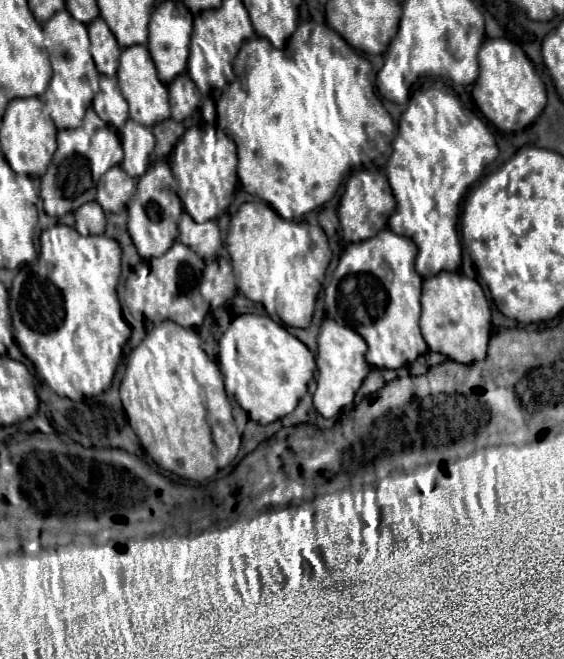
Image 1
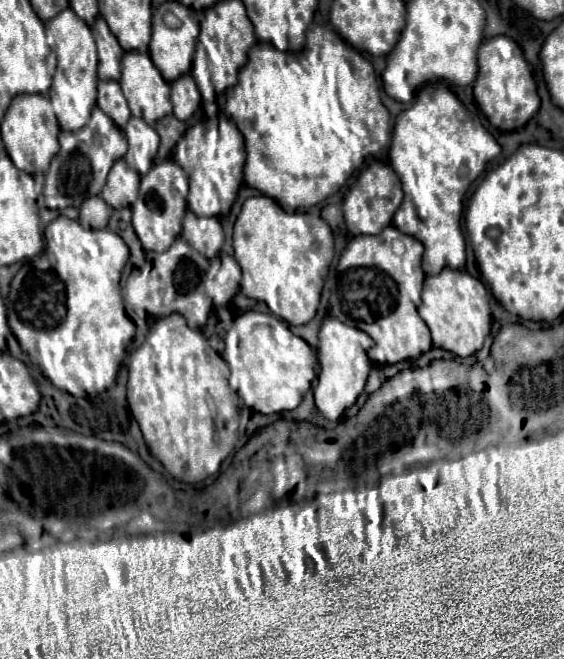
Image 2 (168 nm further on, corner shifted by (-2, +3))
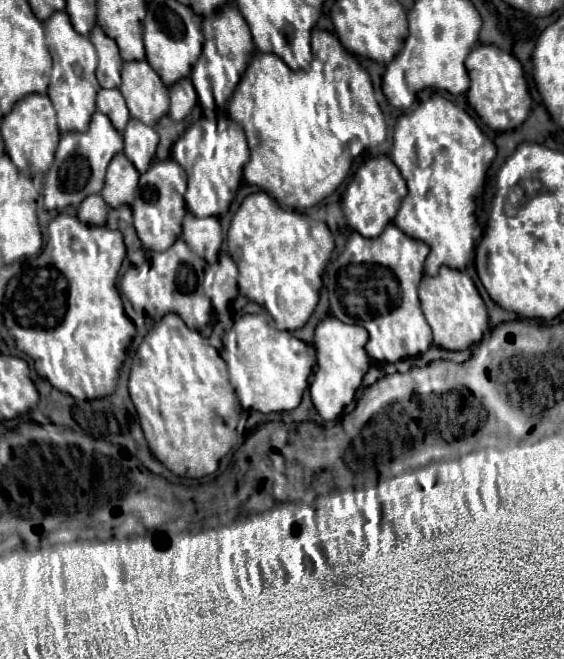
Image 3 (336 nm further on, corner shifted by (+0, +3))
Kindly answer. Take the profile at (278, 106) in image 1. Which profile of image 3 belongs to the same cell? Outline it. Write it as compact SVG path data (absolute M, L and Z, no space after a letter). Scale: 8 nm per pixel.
M317 27L311 33L311 51L313 60L311 69L307 71L295 71L273 53L257 51L251 63L247 65L227 107L229 118L243 127L249 141L251 157L243 169L245 181L257 185L259 189L275 197L281 207L291 209L307 209L329 197L351 171L353 159L361 155L363 149L377 147L387 137L385 117L375 99L371 77L367 69L359 65L357 57L351 57L343 49L343 45L339 45L339 39L333 33Z

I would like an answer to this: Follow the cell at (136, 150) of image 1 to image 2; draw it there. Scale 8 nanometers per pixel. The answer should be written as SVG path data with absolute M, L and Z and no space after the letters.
M139 117L129 119L129 123L125 125L125 135L129 141L129 151L125 153L125 161L129 161L129 165L133 165L137 173L145 175L151 169L153 159L157 155L159 135L151 125L141 121Z

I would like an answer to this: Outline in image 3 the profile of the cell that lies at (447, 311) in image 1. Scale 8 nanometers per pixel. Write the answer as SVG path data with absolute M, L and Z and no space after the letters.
M443 267L437 277L425 275L419 285L419 301L425 319L433 329L433 345L441 349L449 349L449 351L469 349L471 345L481 341L489 325L487 309L475 283L469 279L469 275L457 269Z

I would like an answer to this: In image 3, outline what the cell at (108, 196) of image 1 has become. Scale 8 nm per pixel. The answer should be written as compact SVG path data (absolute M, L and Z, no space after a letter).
M117 153L111 159L111 165L107 167L105 187L101 191L101 197L107 201L109 207L121 207L131 205L135 199L135 185L139 183L139 173L131 161L123 153Z

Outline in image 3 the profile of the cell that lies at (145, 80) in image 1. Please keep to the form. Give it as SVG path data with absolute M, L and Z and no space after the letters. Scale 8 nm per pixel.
M127 61L121 69L121 95L127 101L131 117L155 125L167 115L167 87L147 61Z

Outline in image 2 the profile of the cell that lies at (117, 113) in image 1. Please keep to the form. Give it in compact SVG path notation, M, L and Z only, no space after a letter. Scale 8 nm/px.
M99 81L97 107L105 115L109 115L119 127L125 127L125 123L131 117L127 101L125 101L125 95L123 95L123 91L121 91L117 81Z

